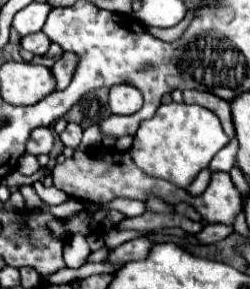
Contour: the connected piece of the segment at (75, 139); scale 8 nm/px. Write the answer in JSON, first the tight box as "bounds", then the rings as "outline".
{"bounds":[60,123,82,149],"outline":[[[68,123],[68,127],[60,133],[60,139],[66,147],[70,149],[76,149],[82,141],[82,127],[78,123]]]}

